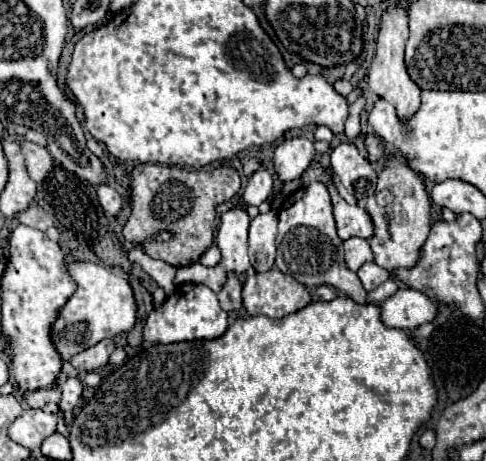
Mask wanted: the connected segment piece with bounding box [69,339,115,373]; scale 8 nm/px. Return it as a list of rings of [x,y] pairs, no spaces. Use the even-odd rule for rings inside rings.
[[[103,339],[99,341],[97,345],[77,353],[75,357],[71,357],[71,365],[79,371],[79,373],[91,373],[91,371],[99,371],[101,367],[107,365],[107,359],[109,355],[113,353],[115,345],[113,345],[113,339]]]

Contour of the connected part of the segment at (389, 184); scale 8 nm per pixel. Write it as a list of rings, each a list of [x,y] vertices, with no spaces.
[[[391,157],[385,161],[385,167],[379,171],[377,191],[389,191],[393,197],[389,203],[379,205],[377,197],[373,195],[367,199],[365,205],[375,225],[375,235],[369,241],[375,255],[375,263],[387,269],[389,273],[397,269],[411,269],[411,265],[419,263],[419,257],[423,253],[423,241],[431,231],[431,223],[429,223],[431,203],[425,183],[413,169],[405,165],[403,157]]]

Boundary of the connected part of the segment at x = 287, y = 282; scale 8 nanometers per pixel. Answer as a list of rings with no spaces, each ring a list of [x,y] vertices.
[[[279,269],[267,273],[247,271],[243,283],[243,309],[247,315],[265,315],[269,319],[281,319],[297,313],[311,303],[307,287]]]

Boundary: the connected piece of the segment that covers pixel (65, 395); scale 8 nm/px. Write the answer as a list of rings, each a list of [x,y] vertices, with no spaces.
[[[67,379],[61,387],[61,399],[59,399],[59,411],[61,413],[69,413],[73,411],[73,407],[77,405],[79,397],[81,397],[81,381],[79,379]]]

